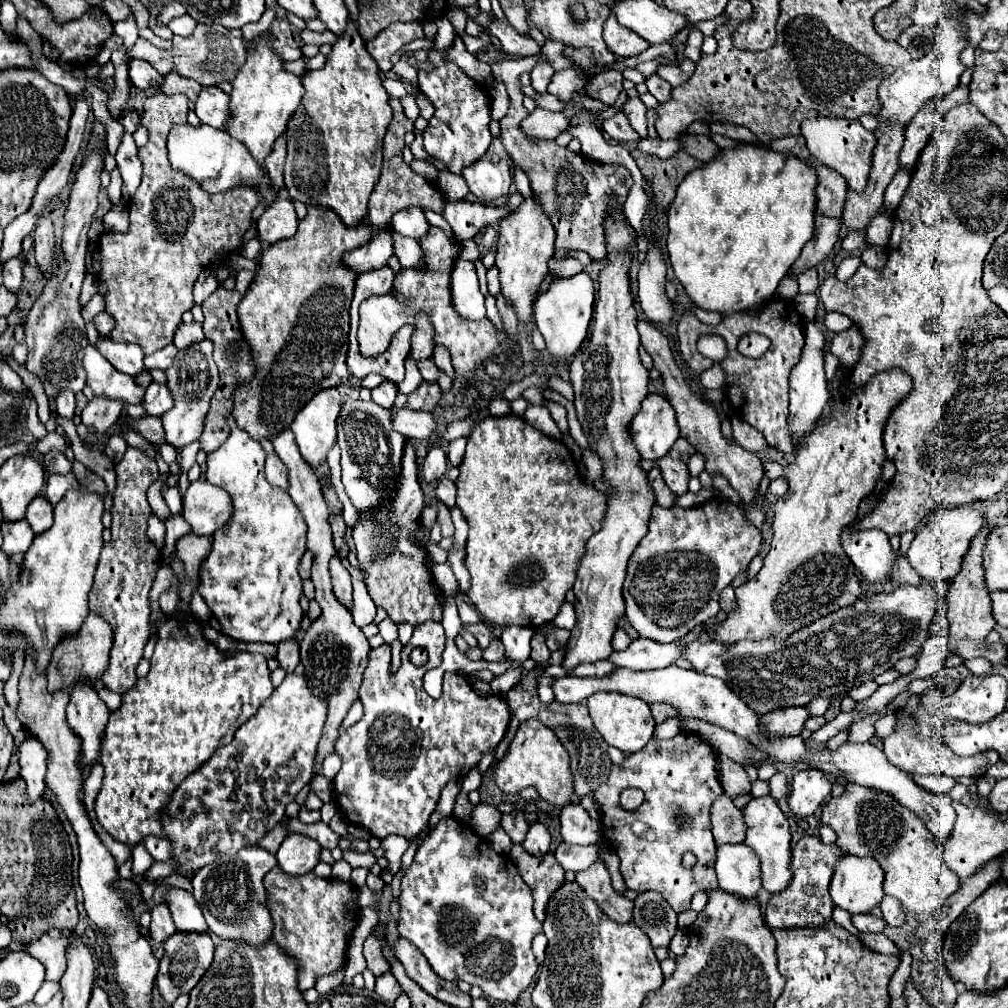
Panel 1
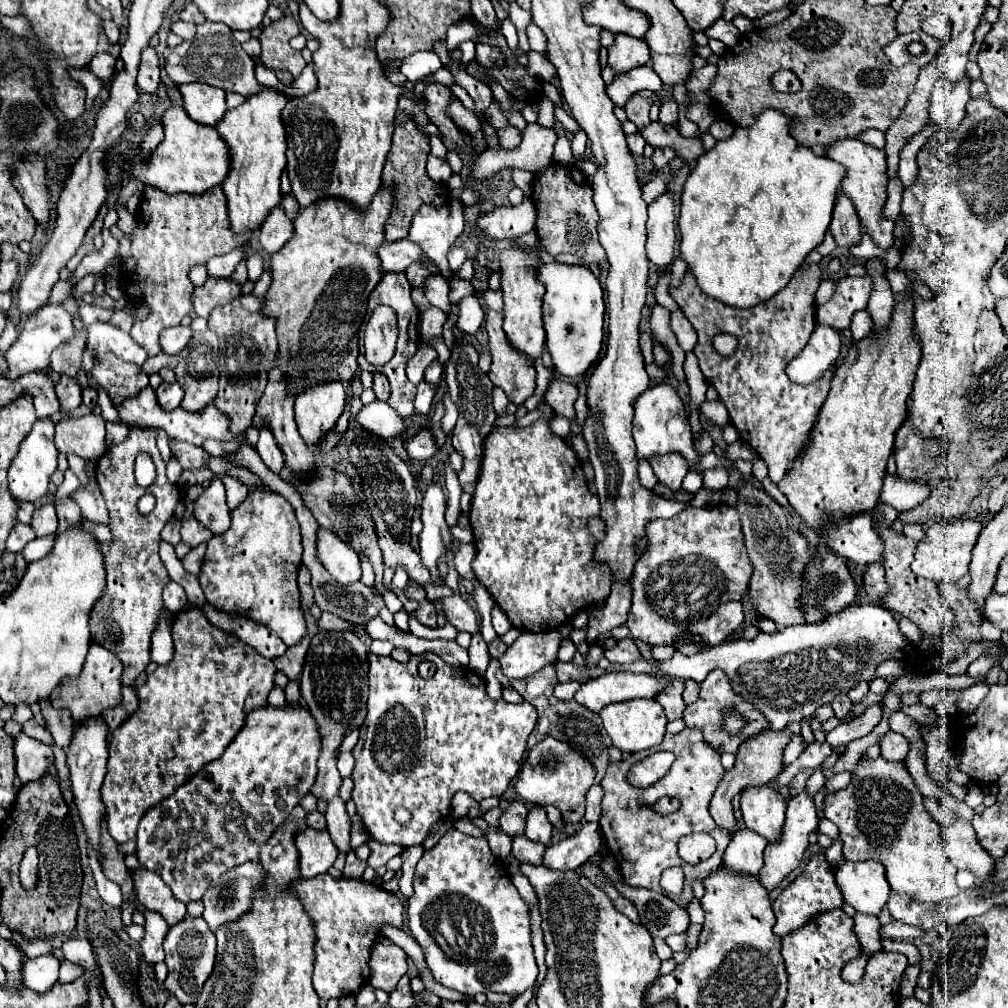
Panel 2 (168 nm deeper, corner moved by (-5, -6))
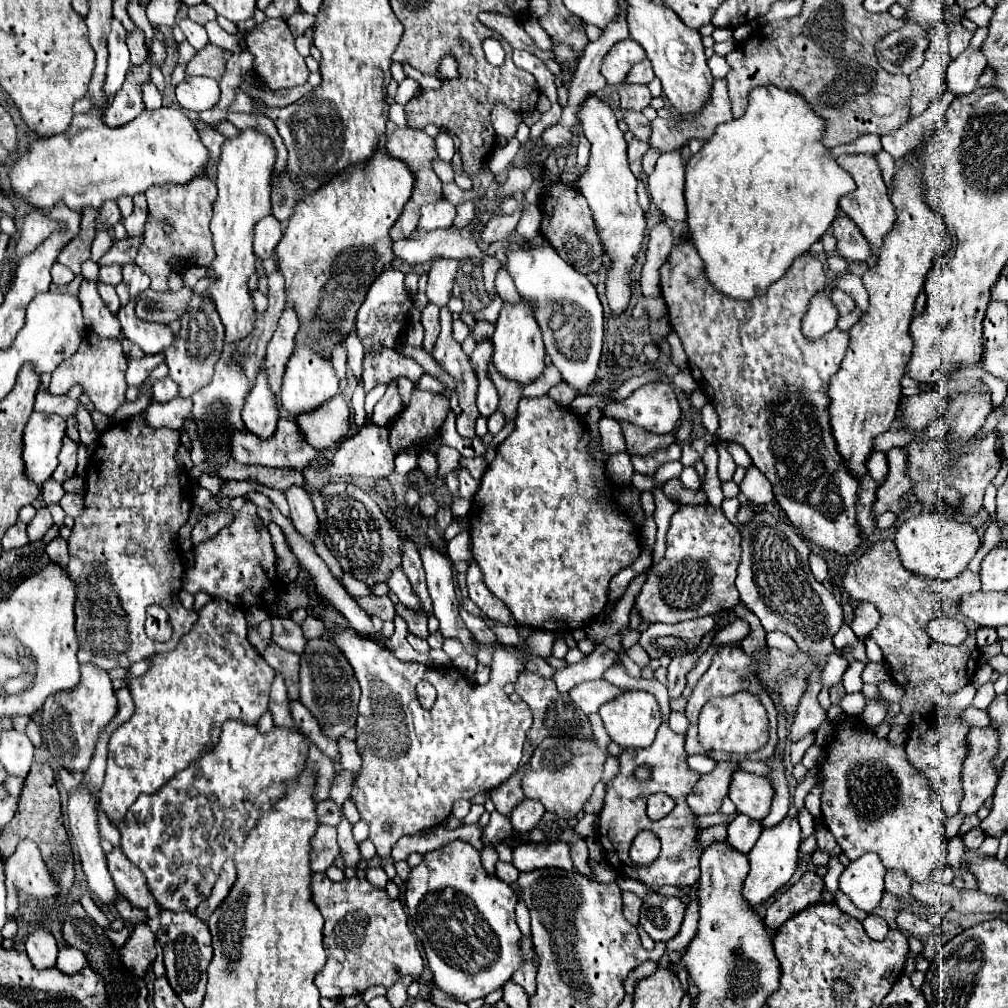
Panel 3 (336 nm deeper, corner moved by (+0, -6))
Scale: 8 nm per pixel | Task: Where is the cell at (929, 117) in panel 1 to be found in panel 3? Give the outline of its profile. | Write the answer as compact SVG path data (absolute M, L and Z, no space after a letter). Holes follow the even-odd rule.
M967 47L957 59L949 63L947 69L947 89L955 95L969 95L973 89L977 89L977 79L985 71L985 57L981 51L973 51Z

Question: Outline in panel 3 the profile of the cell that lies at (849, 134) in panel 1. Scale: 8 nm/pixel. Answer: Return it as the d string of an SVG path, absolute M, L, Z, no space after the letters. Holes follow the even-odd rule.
M841 155L837 159L837 163L855 179L855 185L857 185L857 189L851 195L845 195L839 201L839 207L847 217L851 217L857 223L857 227L861 229L861 233L865 235L865 239L871 247L873 259L877 259L877 255L883 247L883 237L893 229L893 223L897 219L895 207L887 195L887 187L885 187L883 177L881 177L881 169L879 169L873 155Z

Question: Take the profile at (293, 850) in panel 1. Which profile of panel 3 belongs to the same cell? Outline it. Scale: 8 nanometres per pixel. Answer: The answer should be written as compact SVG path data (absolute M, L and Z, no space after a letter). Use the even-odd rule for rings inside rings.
M319 825L311 839L311 871L327 871L331 863L339 857L337 831L329 825Z

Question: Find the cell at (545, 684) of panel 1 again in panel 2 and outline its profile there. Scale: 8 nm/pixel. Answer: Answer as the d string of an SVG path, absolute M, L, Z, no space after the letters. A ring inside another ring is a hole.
M578 681L558 683L556 689L554 689L554 695L556 695L558 699L562 699L562 701L570 701L570 699L574 697L574 693L580 689L580 685L582 685L582 683L578 683Z

